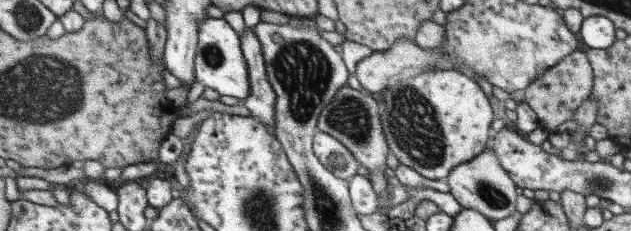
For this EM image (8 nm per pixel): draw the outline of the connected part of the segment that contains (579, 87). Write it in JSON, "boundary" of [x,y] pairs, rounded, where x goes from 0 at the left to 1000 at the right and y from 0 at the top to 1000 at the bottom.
{"boundary":[[[908,216],[886,260],[876,294],[867,299],[854,346],[848,346],[830,394],[830,442],[848,485],[853,550],[867,567],[881,558],[883,541],[906,515],[908,485],[937,403],[940,351],[938,299],[927,229]]]}

